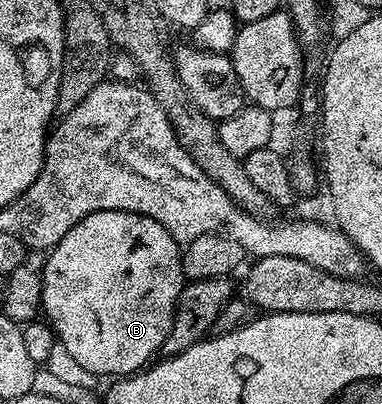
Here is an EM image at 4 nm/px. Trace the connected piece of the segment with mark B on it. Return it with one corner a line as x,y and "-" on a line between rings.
98,211
86,215
86,219
82,219
74,227
70,227
70,231
66,231
63,239
47,254
48,262
42,265
42,276
44,278
42,283
42,313
56,333
59,348
61,350
65,349
88,373
131,375
143,370
163,350
166,335
170,335
170,327
174,323
176,300
186,284
184,268
180,262
181,252
181,242
175,241
170,235
170,231
166,231
166,227
162,227
162,223
154,223
154,219
143,217
137,213

